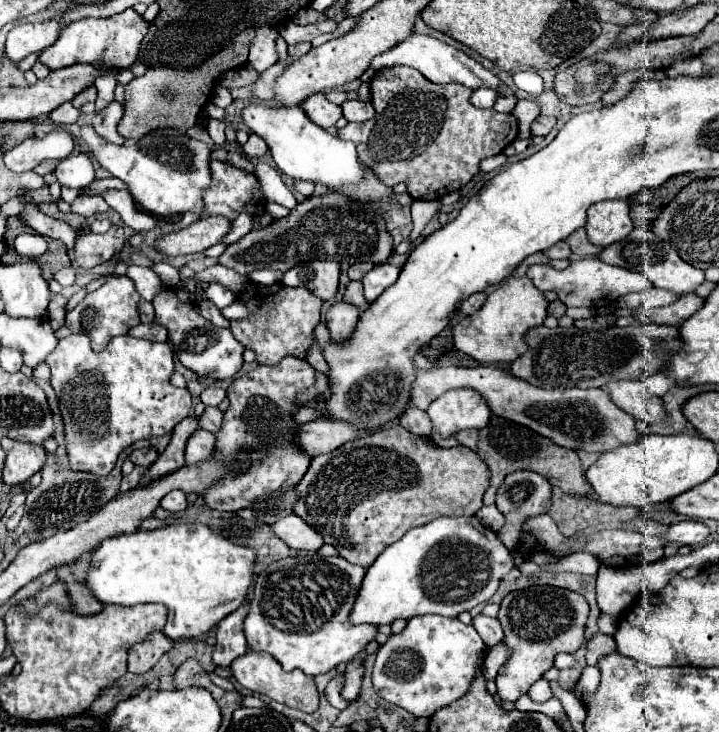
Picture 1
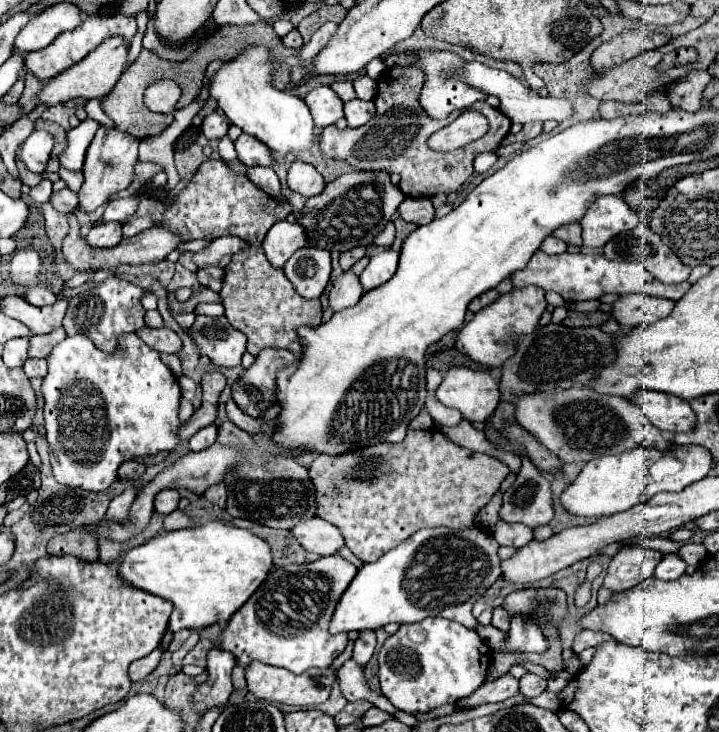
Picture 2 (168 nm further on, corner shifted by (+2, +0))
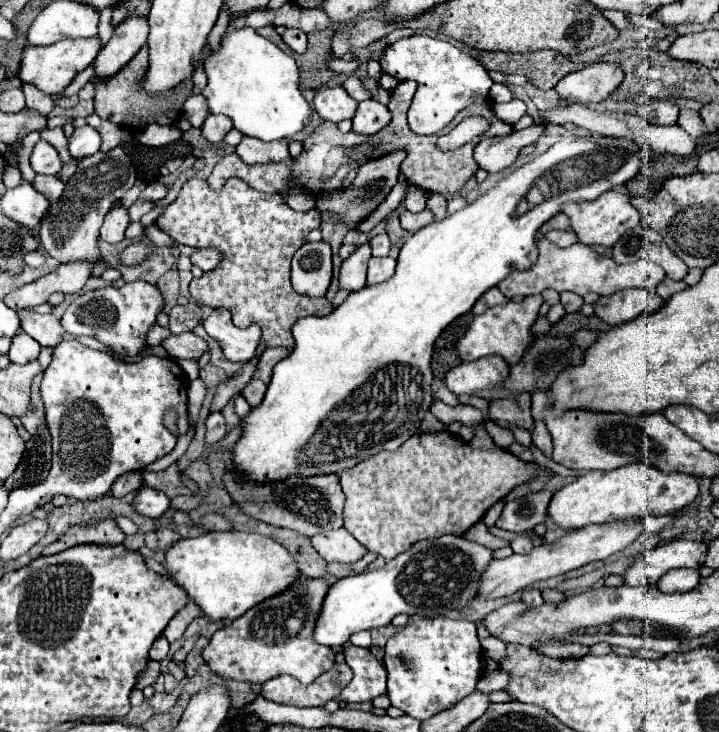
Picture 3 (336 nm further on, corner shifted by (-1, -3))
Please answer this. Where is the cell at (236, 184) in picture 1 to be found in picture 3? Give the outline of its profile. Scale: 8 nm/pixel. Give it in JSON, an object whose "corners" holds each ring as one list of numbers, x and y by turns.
{"corners":[[189,178,177,200,171,202,165,212,157,218,155,222,163,232,167,232,177,244,185,244,185,246,193,246,193,248,219,248,223,254,223,262,211,270,205,272,201,278,193,278,189,292,191,298,197,304,205,304,211,308,227,308,233,316,233,324,237,328,247,328,251,324,257,324,261,328,261,342,265,342,267,348,275,348,275,346,285,346,285,348,293,348,293,336,291,336,291,326,305,316,327,316,333,312,331,302,327,302,327,298,309,298,309,296,301,296,295,294,295,290,291,288,289,282,289,262,295,254,295,250,299,250,305,242,303,236,313,230,319,228,319,212,317,210,309,210,309,212,295,212,291,210,283,198,279,194,265,194,265,192,257,192,253,188,249,188,245,182,241,182,239,178,231,178,225,182,225,186,215,192,207,180,203,178]]}

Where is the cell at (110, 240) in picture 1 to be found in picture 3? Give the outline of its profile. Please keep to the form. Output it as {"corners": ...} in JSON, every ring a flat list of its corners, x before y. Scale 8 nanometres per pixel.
{"corners":[[111,208,101,226,101,240,109,244,119,244,125,238,125,228,129,224,129,214,125,208]]}

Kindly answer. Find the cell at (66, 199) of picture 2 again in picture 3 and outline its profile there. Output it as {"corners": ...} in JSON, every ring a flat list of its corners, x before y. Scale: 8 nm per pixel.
{"corners":[[37,174,35,180,33,180,33,188,37,192,41,192,49,200,49,204,53,206,53,204,59,202,59,198,61,198,61,194,65,190,65,184,61,180,57,180,55,176,39,176]]}

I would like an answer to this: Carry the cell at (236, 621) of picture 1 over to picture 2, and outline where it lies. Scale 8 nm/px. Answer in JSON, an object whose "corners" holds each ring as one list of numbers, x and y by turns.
{"corners":[[218,647,208,653,208,679,194,691,194,711,206,713,210,709,222,707,228,703,230,693,234,691,230,671,236,665,236,659]]}

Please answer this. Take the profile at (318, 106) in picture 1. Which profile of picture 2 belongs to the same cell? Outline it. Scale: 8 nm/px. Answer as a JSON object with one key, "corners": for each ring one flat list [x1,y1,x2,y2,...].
{"corners":[[328,85,312,89,304,97,304,101,306,101,318,129,328,127,328,125,332,125,332,123,336,123,338,119,344,117,344,111,342,111,344,103]]}

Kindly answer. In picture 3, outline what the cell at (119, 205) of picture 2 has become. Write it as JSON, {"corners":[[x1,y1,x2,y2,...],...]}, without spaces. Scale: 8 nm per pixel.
{"corners":[[153,182,153,184,149,184,149,186,141,192,139,200,143,200,143,202,159,202,159,200,163,200,165,196,167,196,167,188,165,188,163,184,159,184,159,182]]}

